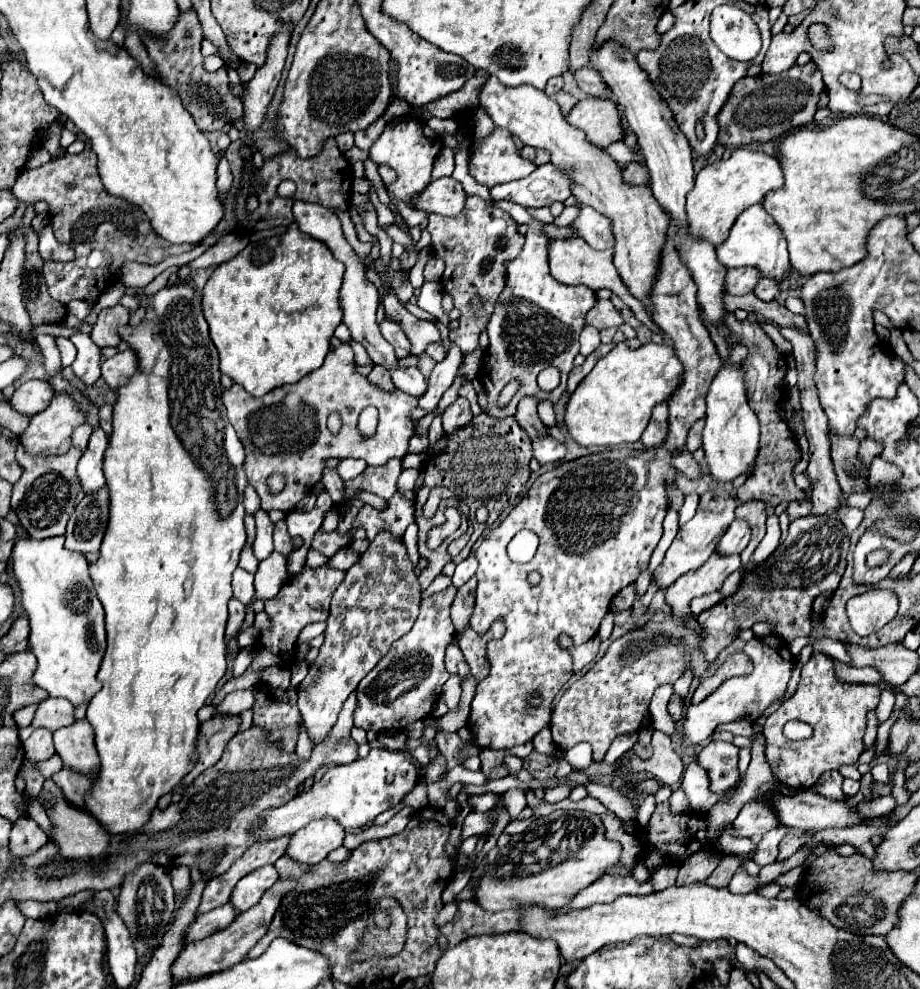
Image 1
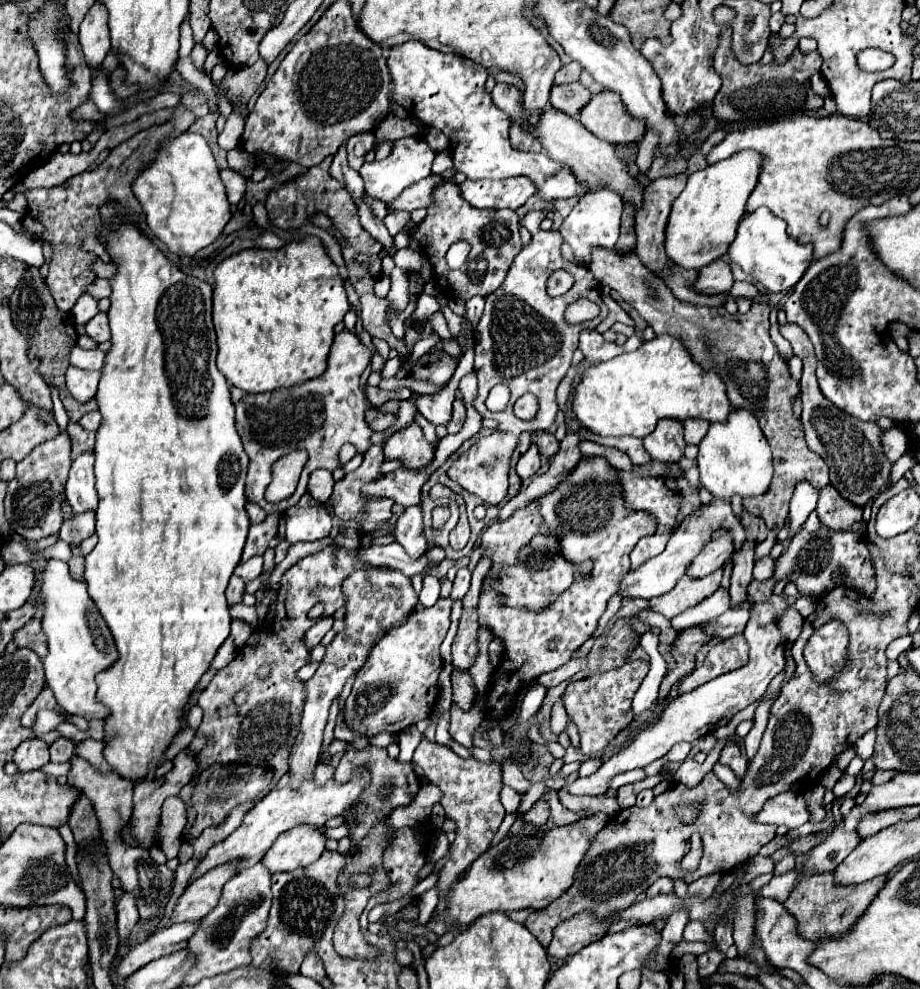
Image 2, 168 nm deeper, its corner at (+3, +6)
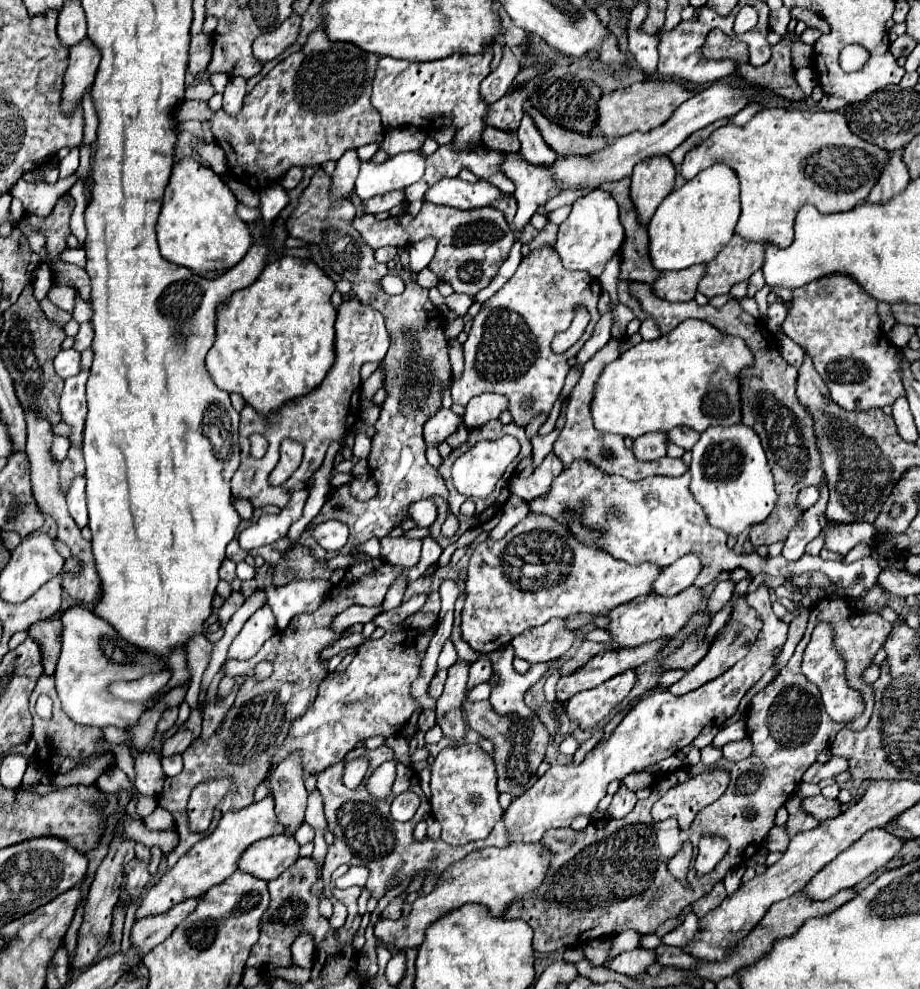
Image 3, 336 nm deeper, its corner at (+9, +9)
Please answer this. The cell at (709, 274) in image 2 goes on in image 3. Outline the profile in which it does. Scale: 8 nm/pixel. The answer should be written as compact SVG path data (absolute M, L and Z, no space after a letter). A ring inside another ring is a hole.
M693 265L681 271L665 271L651 287L659 299L691 301L703 273L705 273L705 265Z

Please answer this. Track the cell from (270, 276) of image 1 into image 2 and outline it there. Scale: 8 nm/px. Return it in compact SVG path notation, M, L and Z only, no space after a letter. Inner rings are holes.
M307 234L303 240L291 240L279 250L249 248L231 254L217 264L213 278L213 326L219 346L217 368L233 386L257 394L293 386L325 372L333 328L343 322L343 316L349 310L349 300L339 268L317 236Z

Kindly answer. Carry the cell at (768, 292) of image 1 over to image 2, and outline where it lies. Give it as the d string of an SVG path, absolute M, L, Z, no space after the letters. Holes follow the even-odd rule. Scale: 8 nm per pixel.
M735 282L733 290L731 290L731 296L745 296L749 300L755 300L759 296L759 290L751 282Z

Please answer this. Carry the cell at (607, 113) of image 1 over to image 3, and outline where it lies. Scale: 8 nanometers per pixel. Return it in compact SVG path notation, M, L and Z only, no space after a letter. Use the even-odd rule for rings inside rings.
M647 79L641 83L633 83L625 89L613 91L611 95L603 95L599 101L599 117L595 123L595 133L605 137L621 137L633 131L651 131L663 125L673 111L685 103L693 93L687 91L679 81L663 81L663 79Z

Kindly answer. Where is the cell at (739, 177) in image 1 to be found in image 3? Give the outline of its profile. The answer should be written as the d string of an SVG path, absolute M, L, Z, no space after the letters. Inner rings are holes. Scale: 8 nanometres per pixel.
M713 165L701 171L695 179L687 181L681 189L669 193L663 203L657 207L655 215L651 217L647 229L649 229L649 259L657 271L679 271L687 269L691 265L709 263L717 257L717 253L729 243L729 239L735 233L735 225L741 213L739 203L739 179L737 175L725 167L725 165Z

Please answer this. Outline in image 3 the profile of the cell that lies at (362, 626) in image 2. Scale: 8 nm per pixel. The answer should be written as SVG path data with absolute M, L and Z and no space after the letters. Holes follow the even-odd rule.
M297 753L275 767L271 777L271 787L275 797L277 819L279 823L283 823L283 827L287 827L285 835L295 837L297 829L305 823L305 807L307 807L303 769Z

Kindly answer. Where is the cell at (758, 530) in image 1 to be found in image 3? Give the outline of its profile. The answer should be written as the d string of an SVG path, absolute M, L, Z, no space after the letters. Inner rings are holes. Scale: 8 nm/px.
M739 597L737 603L735 603L735 609L733 609L733 613L731 613L729 623L725 625L725 629L723 629L723 631L717 635L717 639L713 641L709 653L707 653L691 671L687 671L685 677L683 677L679 683L671 685L669 691L671 691L673 695L681 697L681 695L685 695L685 693L695 691L699 685L705 685L705 683L709 683L711 679L717 679L719 675L723 675L727 669L731 669L739 659L743 659L743 657L749 653L749 647L755 643L755 639L757 639L761 627L763 627L761 619L759 619L759 617L755 615L755 611L747 605L745 597Z

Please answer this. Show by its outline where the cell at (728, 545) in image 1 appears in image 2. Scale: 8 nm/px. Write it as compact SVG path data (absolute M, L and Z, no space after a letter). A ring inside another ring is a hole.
M723 532L717 540L707 542L707 546L701 550L701 554L687 568L687 574L691 578L701 578L705 574L711 574L713 570L721 568L731 558L733 552L735 552L733 536L729 532Z

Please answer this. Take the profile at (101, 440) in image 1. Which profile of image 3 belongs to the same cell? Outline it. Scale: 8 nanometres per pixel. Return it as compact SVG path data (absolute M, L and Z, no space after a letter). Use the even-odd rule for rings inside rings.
M77 477L67 495L67 507L77 527L83 529L87 525L87 503L85 503L85 477Z

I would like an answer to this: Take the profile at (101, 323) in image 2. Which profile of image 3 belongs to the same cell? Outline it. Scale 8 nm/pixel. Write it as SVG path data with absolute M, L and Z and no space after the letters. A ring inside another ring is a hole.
M81 323L79 333L75 335L73 349L79 351L79 353L83 353L91 345L91 341L93 341L93 327L91 327L91 323Z

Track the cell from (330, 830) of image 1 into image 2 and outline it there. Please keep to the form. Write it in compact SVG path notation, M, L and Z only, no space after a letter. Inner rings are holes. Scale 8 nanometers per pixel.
M295 826L277 838L265 852L263 864L271 872L285 872L309 866L321 858L327 844L327 830L317 826Z

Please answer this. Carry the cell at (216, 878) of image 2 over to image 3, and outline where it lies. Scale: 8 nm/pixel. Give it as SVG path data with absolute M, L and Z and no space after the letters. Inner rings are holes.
M187 899L163 915L153 915L135 923L131 929L131 945L139 947L139 953L145 957L155 945L163 943L173 933L173 929L197 907L197 901L199 899Z

